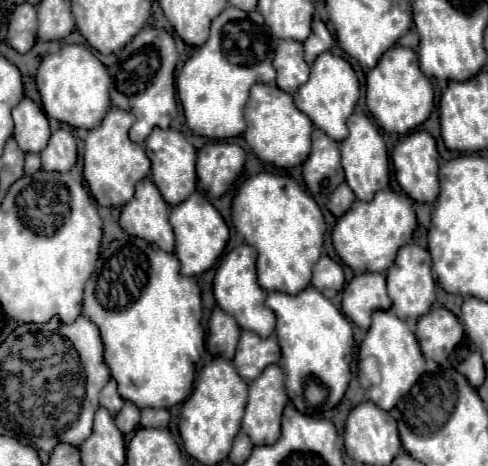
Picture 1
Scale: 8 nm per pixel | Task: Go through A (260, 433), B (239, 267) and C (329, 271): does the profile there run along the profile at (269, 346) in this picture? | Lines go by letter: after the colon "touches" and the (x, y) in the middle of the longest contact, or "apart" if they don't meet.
A: touches (262, 370)
B: touches (257, 333)
C: apart

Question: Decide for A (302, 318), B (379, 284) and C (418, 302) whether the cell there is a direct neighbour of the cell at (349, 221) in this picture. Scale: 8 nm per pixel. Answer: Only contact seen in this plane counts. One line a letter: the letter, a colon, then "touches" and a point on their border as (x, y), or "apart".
A: apart
B: touches (370, 271)
C: touches (394, 256)

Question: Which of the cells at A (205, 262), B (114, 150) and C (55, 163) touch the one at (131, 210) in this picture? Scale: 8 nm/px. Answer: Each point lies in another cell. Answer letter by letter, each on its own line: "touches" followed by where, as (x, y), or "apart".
A: touches (171, 228)
B: touches (134, 190)
C: apart

